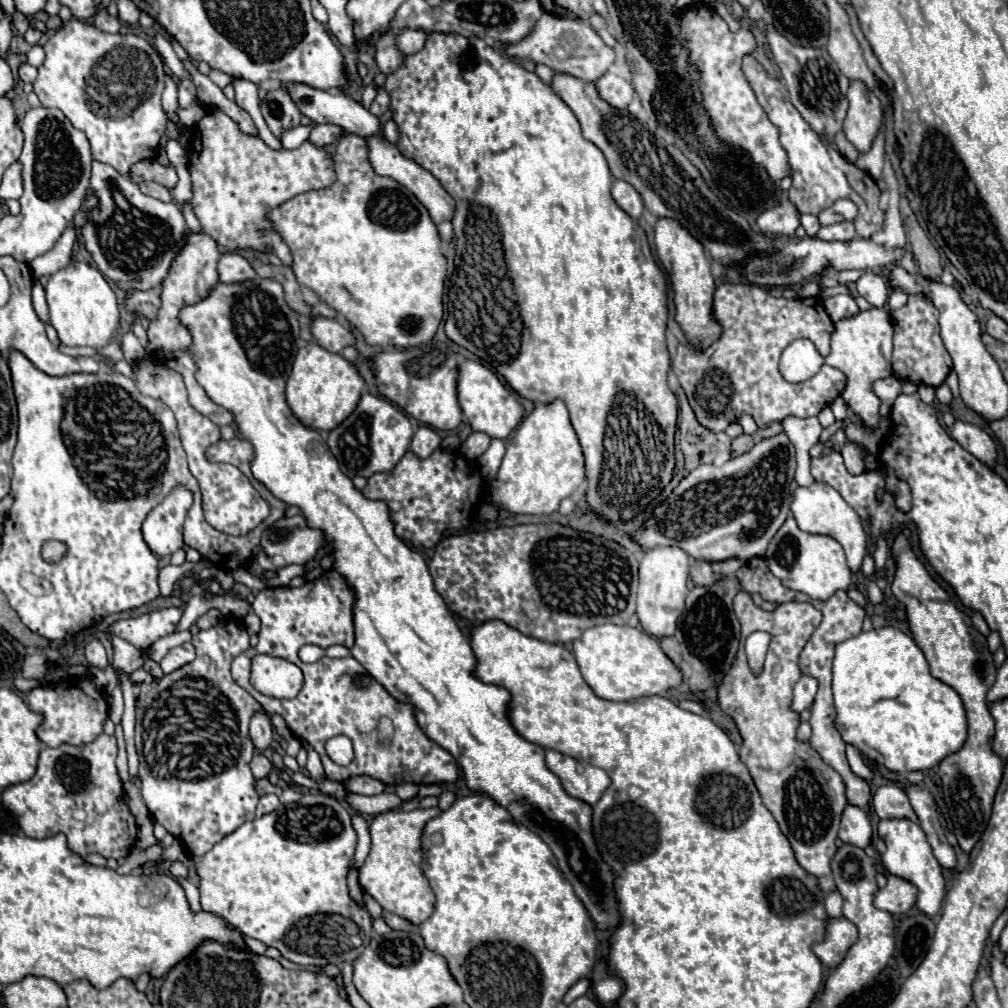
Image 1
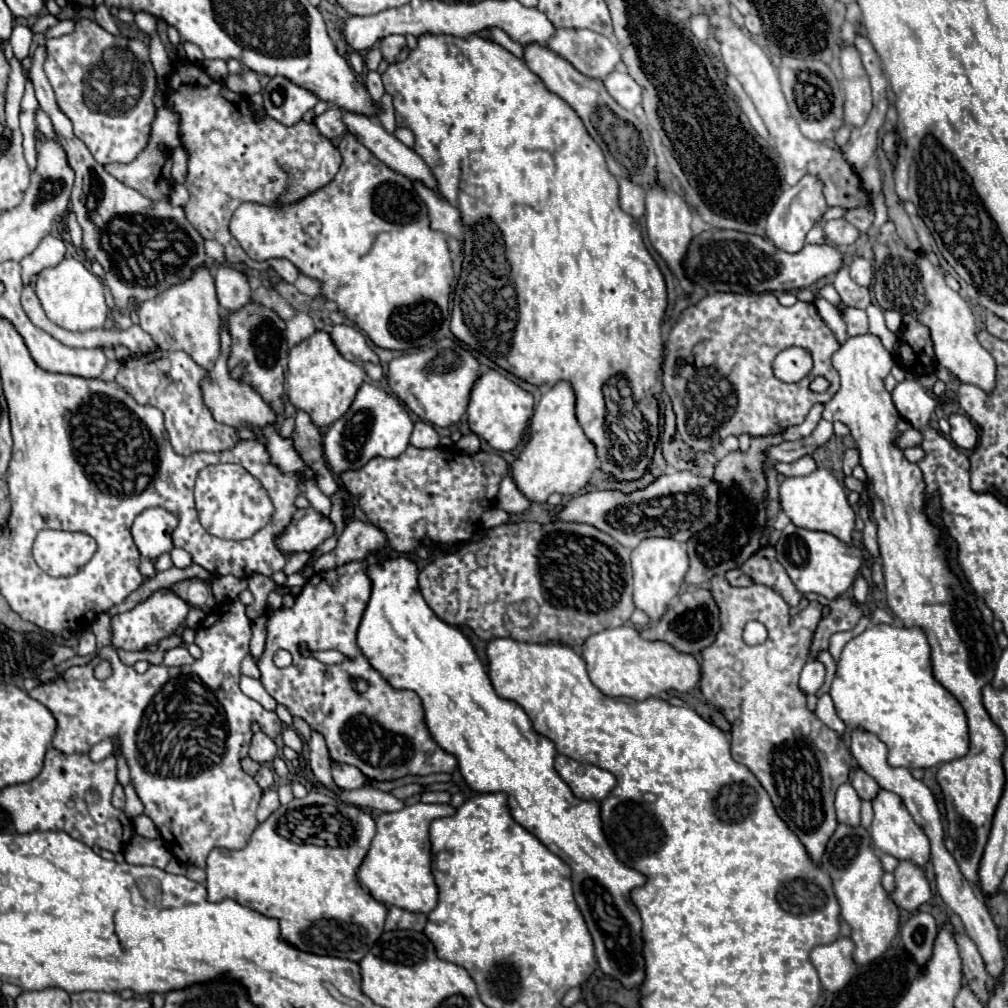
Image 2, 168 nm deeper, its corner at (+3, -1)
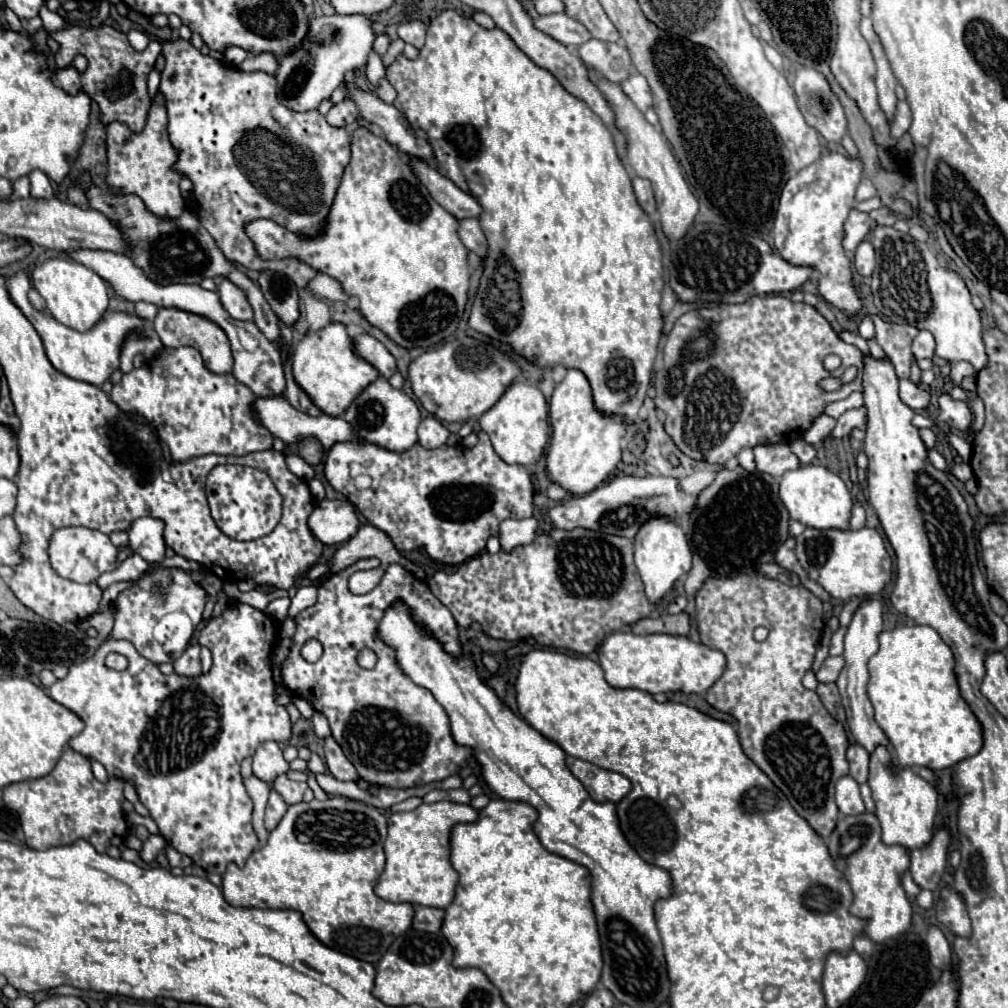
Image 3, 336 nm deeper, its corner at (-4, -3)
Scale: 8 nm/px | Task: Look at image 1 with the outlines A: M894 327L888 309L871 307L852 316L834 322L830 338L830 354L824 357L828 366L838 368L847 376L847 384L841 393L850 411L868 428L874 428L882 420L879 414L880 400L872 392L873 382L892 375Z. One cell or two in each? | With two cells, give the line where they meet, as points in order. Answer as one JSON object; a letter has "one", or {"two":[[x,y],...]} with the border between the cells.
{"A":"one"}

